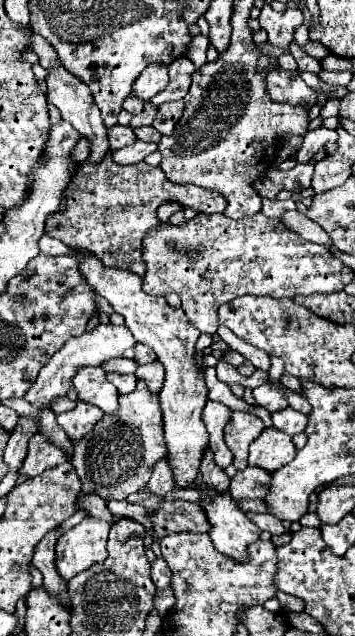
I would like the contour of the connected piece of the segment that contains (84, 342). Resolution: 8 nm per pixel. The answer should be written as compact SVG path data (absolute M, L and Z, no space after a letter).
M98 324L94 330L88 330L84 332L82 336L76 336L76 338L70 338L50 360L46 366L42 366L36 382L30 386L30 390L24 394L24 398L34 404L36 408L52 408L52 402L56 398L62 398L68 394L68 390L72 388L72 378L74 378L74 372L80 368L80 366L102 366L106 360L112 360L112 358L118 358L124 354L124 350L132 348L136 344L132 332L120 324Z

